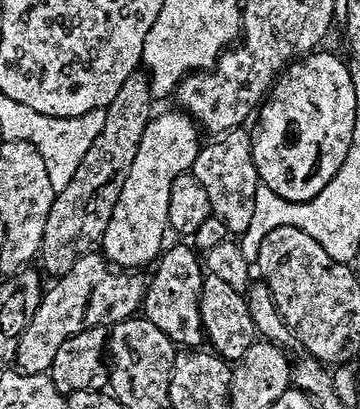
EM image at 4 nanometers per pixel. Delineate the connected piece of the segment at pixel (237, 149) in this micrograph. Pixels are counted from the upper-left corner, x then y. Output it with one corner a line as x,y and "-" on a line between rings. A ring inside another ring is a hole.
245,127
229,128
227,132
215,135
211,144
203,143
192,169
193,176
208,194
212,215
220,218
231,234
248,230
248,222
252,222
252,210
256,210
256,190
260,187
252,154
254,142
251,133
246,131

